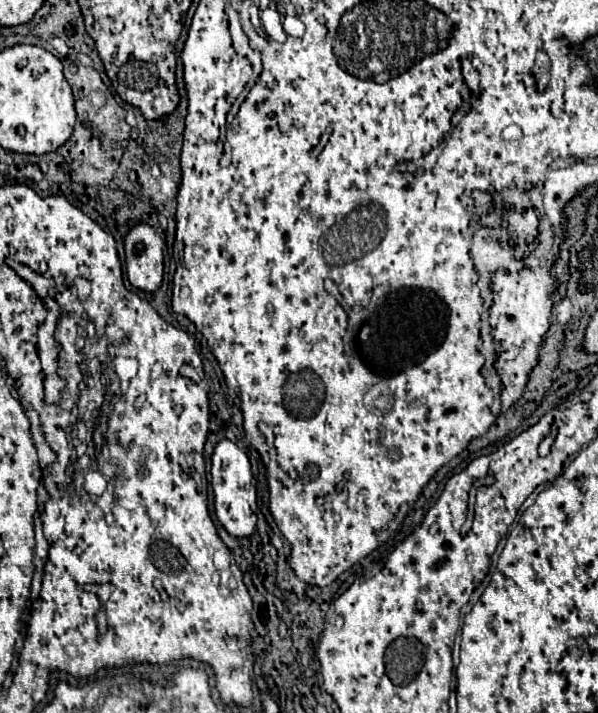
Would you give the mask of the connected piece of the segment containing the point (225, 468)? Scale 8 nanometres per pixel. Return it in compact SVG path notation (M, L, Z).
M228 439L220 441L214 449L214 453L212 453L210 475L212 475L214 509L216 509L218 521L234 537L252 535L256 531L258 505L256 505L256 483L254 483L254 477L252 477L252 471L250 471L248 455L242 449L238 449L232 441L228 441Z

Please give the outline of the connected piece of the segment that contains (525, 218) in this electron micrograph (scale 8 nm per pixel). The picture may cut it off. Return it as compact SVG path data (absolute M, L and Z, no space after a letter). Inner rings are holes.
M528 209L526 213L516 213L516 211L508 211L508 225L510 231L516 233L520 239L524 239L526 245L534 245L534 239L538 235L538 225L540 225L540 217L534 209Z

